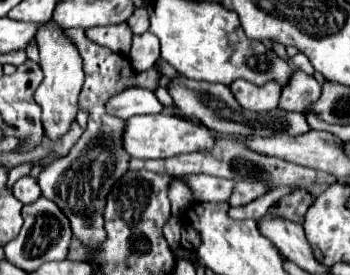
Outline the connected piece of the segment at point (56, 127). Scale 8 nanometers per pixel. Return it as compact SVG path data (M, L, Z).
M46 22L36 34L36 44L40 48L40 66L44 72L44 82L36 90L34 98L36 98L36 104L42 108L40 120L44 124L46 136L50 140L58 140L68 132L68 128L72 126L72 122L76 120L76 114L80 110L78 94L84 84L84 70L82 70L80 54L76 52L76 46L64 36L64 32L56 24Z

